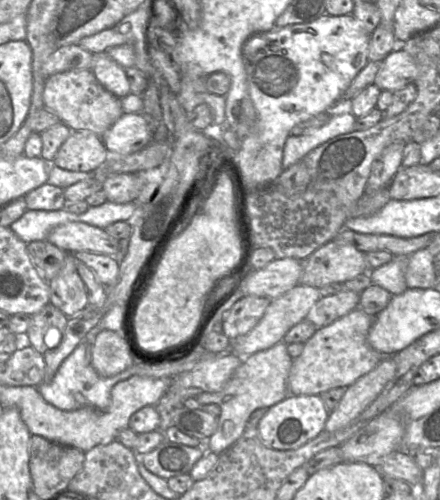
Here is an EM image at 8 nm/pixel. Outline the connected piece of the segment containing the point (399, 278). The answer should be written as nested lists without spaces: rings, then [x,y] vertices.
[[[394,257],[389,263],[369,269],[373,284],[381,286],[392,296],[400,295],[407,290],[405,272],[407,268],[407,257]]]

